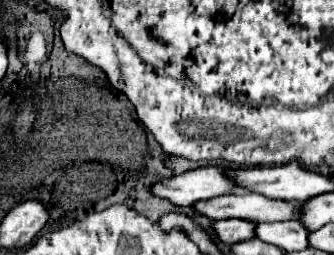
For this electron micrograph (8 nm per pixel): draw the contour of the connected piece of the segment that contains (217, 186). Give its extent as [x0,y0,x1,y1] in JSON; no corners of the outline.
[149,166,241,206]

